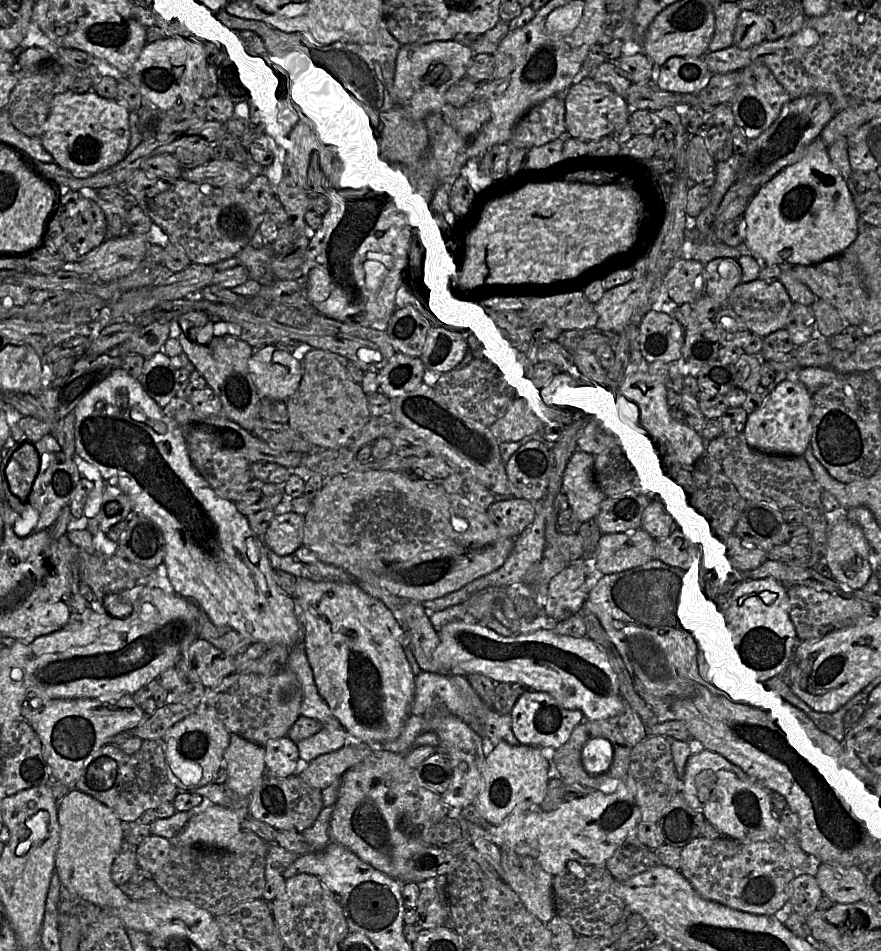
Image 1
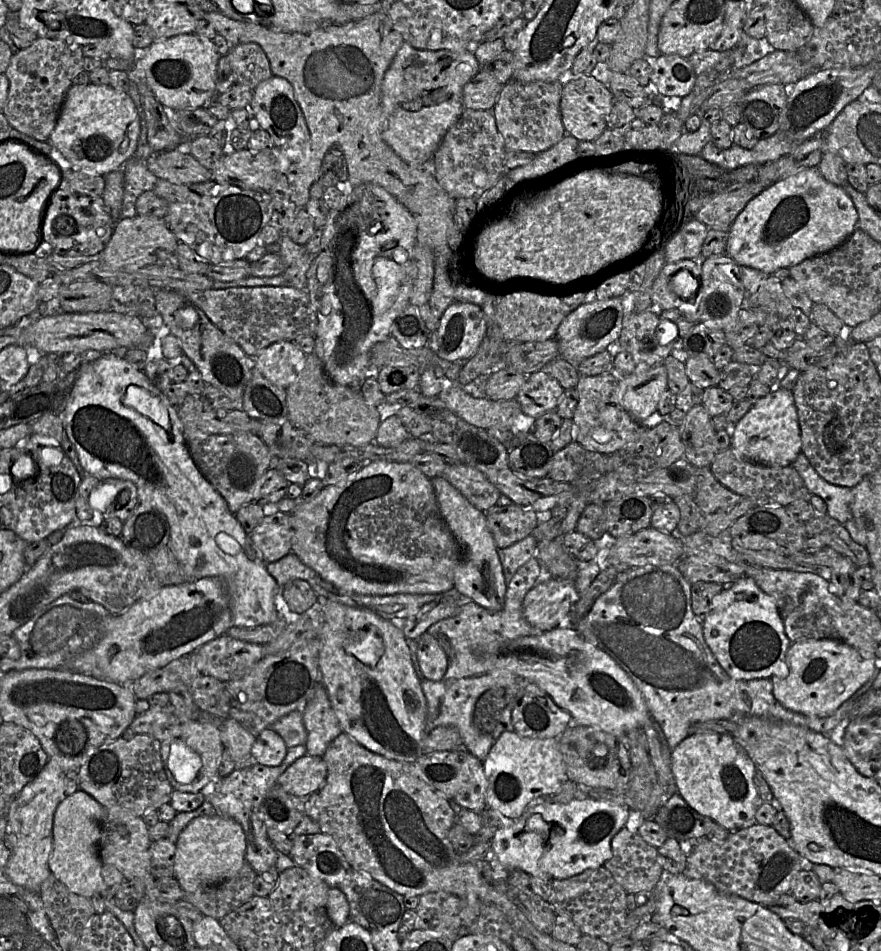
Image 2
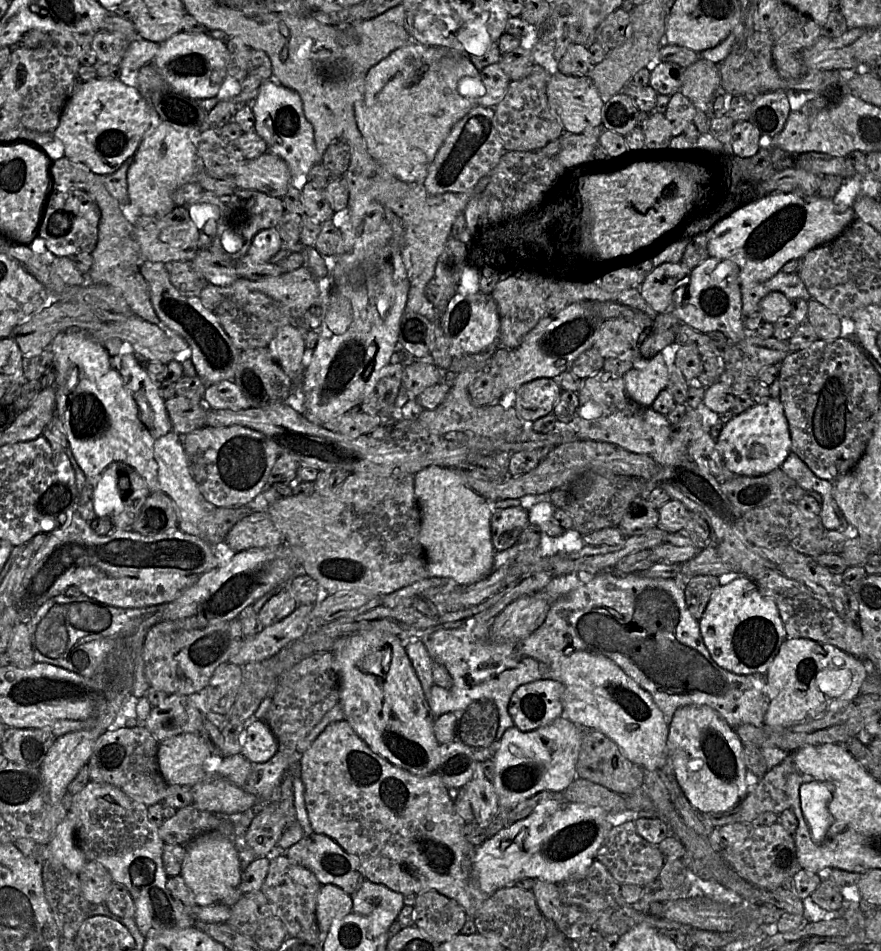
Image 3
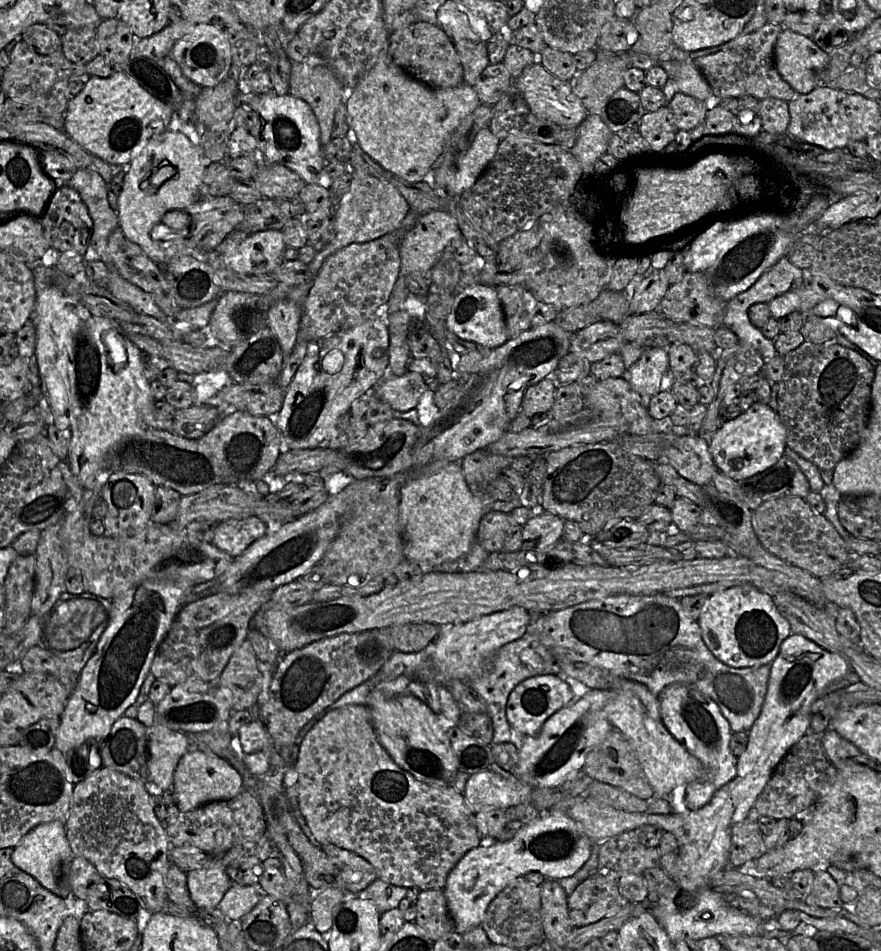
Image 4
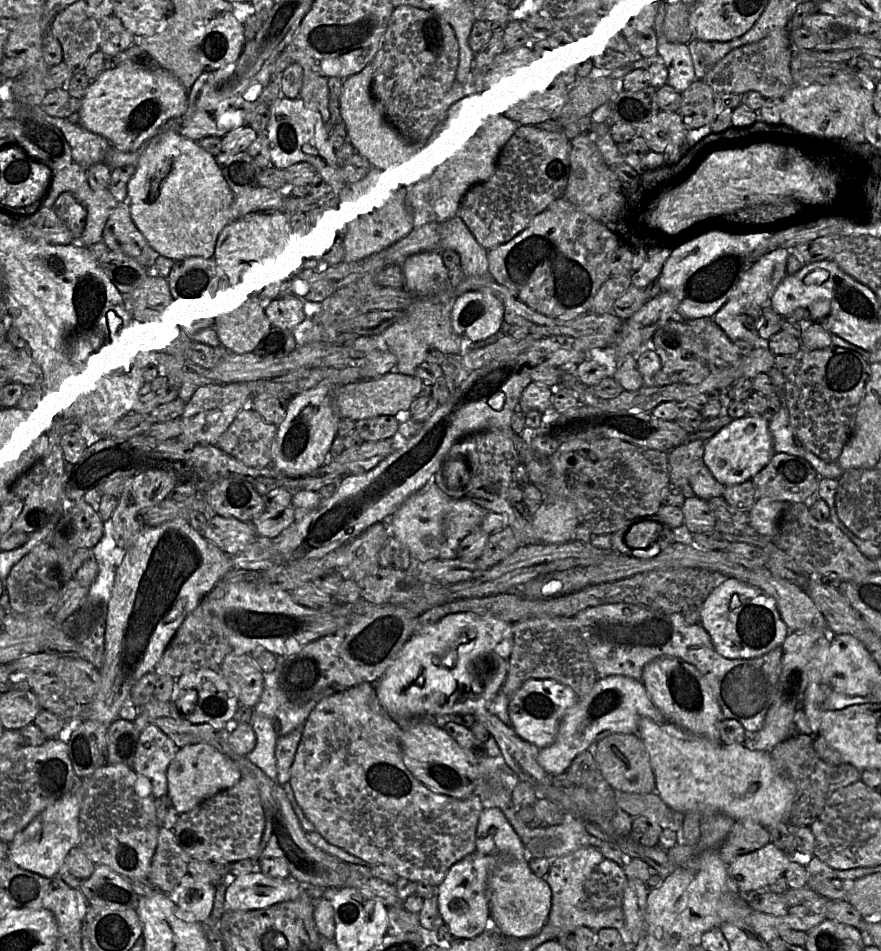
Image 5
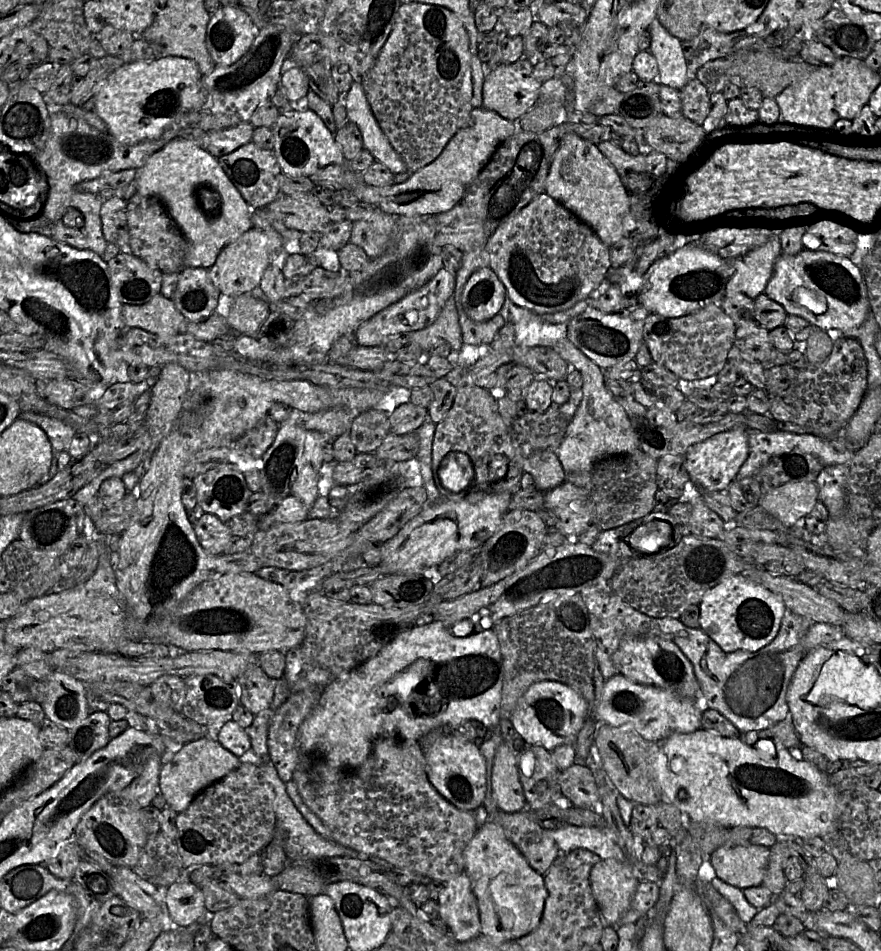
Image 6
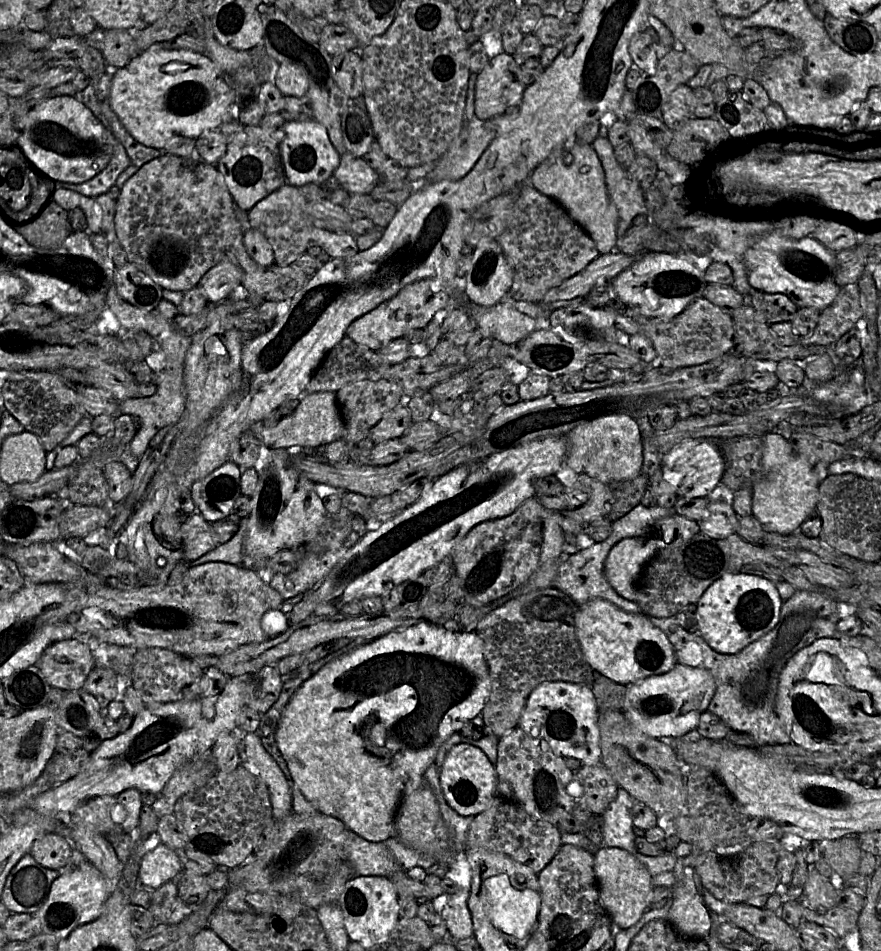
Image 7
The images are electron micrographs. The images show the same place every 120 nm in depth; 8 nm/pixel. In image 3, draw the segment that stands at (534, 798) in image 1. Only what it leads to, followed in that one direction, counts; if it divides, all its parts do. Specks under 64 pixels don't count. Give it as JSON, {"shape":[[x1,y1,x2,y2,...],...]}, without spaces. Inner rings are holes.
{"shape":[[564,716,530,732,507,729,493,758,492,785,501,806,510,810,542,791,563,792,576,777,576,763,584,730]]}

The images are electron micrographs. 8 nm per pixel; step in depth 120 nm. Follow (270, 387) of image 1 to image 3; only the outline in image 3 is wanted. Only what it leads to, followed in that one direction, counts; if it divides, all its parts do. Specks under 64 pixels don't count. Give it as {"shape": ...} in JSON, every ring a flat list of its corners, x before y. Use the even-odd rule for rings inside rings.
{"shape":[[293,325,281,327,268,345,275,362,292,379,303,373,302,358,305,352,304,340,299,329]]}

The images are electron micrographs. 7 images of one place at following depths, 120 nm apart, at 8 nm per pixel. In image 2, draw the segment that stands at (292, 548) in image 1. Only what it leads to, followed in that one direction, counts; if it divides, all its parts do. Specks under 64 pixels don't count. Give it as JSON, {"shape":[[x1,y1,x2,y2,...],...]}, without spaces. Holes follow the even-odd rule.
{"shape":[[277,511,265,515,249,534,257,554,266,562,280,560,292,553,293,526,291,514]]}

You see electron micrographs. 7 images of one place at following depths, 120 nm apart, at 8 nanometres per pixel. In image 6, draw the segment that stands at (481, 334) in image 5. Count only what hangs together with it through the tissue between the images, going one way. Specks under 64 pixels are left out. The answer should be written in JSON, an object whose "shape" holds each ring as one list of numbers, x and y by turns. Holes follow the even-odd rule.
{"shape":[[482,267,467,279,461,303,473,321,482,322,500,312,505,297,505,286,495,272,490,267]]}

